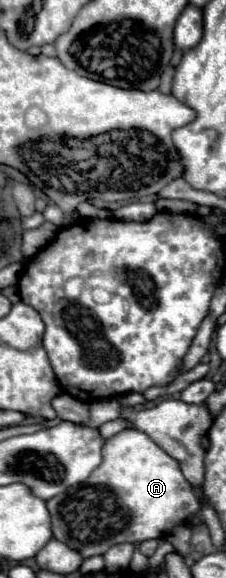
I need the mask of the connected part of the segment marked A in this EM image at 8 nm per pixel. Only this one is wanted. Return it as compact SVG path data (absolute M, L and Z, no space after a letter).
M123 429L109 437L101 447L101 465L77 487L47 501L51 513L53 537L71 549L77 549L83 559L93 555L105 555L109 547L117 543L141 543L147 539L161 539L171 533L173 527L191 519L199 511L199 499L193 487L185 481L179 463L171 459L159 445L155 445L145 433L137 429Z

